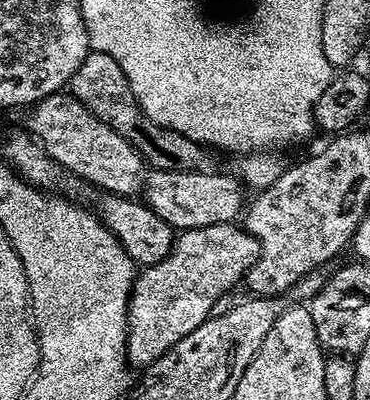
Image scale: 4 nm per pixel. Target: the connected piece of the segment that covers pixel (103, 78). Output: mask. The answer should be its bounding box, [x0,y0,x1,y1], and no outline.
[69,52,212,172]

